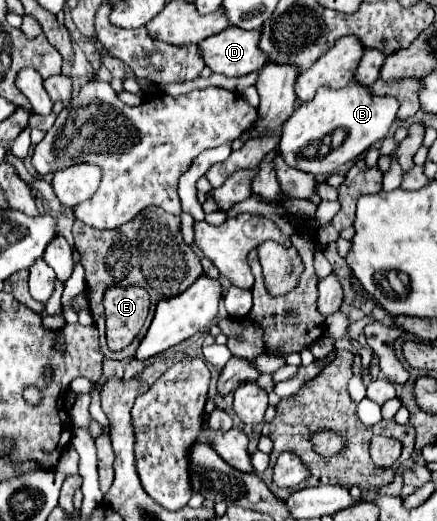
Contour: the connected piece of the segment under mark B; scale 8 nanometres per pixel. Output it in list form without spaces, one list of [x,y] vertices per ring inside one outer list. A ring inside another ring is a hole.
[[[350,81],[342,89],[322,85],[316,91],[314,99],[302,103],[286,121],[286,125],[282,125],[282,137],[278,145],[280,155],[292,169],[300,169],[312,175],[330,175],[344,163],[354,161],[358,155],[368,151],[376,141],[384,139],[396,119],[398,107],[400,105],[394,97],[378,97],[366,85],[358,85],[358,81]],[[336,129],[344,129],[344,141],[340,143],[340,147],[330,149],[324,141]],[[310,145],[318,147],[316,157],[306,157],[304,149],[308,149]]]

